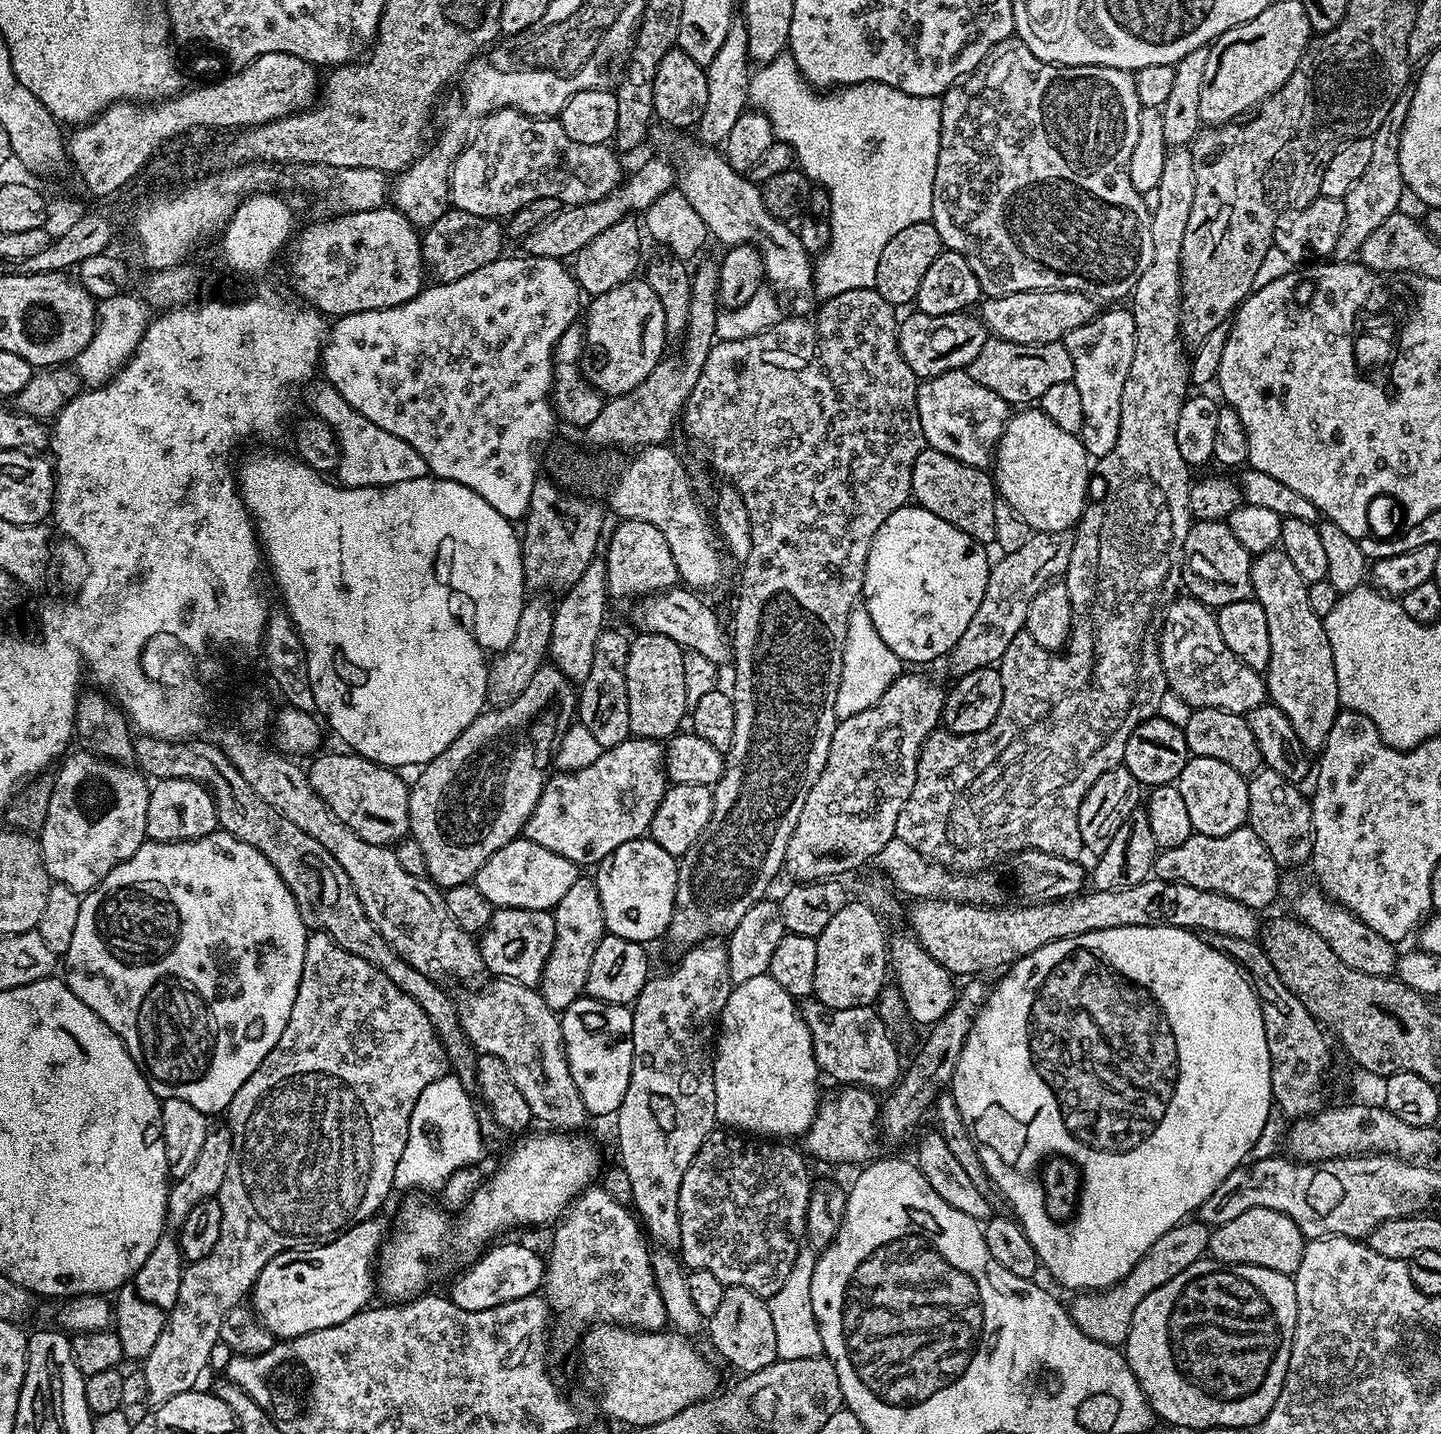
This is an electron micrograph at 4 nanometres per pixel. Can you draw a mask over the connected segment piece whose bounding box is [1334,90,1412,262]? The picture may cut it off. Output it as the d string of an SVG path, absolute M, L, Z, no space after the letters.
M1406 90L1396 99L1394 106L1390 106L1390 114L1382 118L1382 126L1372 132L1374 147L1370 162L1362 178L1358 178L1354 186L1350 186L1343 199L1346 206L1346 222L1342 226L1342 234L1338 234L1338 246L1334 253L1337 261L1351 261L1359 253L1362 242L1366 242L1366 238L1370 238L1370 234L1374 234L1374 230L1382 226L1382 222L1386 222L1386 218L1390 218L1390 214L1394 214L1401 207L1400 199L1406 196L1406 189L1402 166L1398 162L1398 150L1402 146L1402 130L1411 101L1412 93Z

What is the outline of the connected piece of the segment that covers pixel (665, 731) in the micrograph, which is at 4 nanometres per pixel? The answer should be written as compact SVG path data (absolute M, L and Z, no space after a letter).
M640 632L630 640L630 654L626 662L626 698L630 706L630 733L642 740L667 741L681 731L689 711L686 674L684 673L685 649L670 638L653 632Z

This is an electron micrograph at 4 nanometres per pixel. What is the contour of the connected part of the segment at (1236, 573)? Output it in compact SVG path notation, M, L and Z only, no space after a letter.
M1202 520L1193 523L1186 531L1186 542L1182 549L1183 587L1193 600L1198 600L1213 610L1218 610L1230 602L1242 602L1252 596L1253 559L1253 553L1248 552L1246 546L1238 542L1238 538L1234 538L1234 534L1228 529L1224 520Z

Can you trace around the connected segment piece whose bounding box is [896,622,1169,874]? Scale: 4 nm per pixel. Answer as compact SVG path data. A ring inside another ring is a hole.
M1072 622L1072 634L1071 634L1071 636L1069 636L1069 638L1068 638L1068 643L1067 643L1067 645L1066 645L1066 647L1065 647L1065 648L1064 648L1064 649L1063 649L1063 651L1059 651L1059 652L1048 652L1048 651L1046 651L1046 649L1044 649L1044 648L1043 648L1043 647L1042 647L1042 646L1038 646L1038 645L1037 645L1037 644L1034 644L1034 643L1029 643L1029 644L1028 644L1028 645L1027 645L1027 647L1028 647L1028 652L1020 652L1020 647L1021 647L1021 646L1022 646L1022 644L1021 644L1021 641L1020 641L1020 640L1019 640L1019 639L1017 639L1017 640L1015 640L1015 641L1014 641L1014 642L1010 642L1010 646L1006 646L1006 654L1005 654L1005 655L1004 655L1004 657L1002 657L1002 658L1001 658L1001 660L1000 660L1000 661L999 661L999 662L998 662L998 671L999 671L999 673L1000 673L1000 677L1001 677L1001 678L1002 678L1002 706L1001 706L1001 707L1000 707L1000 709L999 709L999 710L998 710L998 714L997 714L997 715L996 715L996 717L995 717L995 718L994 718L994 722L990 722L990 726L989 726L989 727L988 727L988 728L987 728L987 729L986 729L986 730L982 730L982 731L981 731L981 732L979 732L979 734L977 734L977 736L957 736L957 737L955 737L955 740L954 740L954 737L953 737L953 735L952 735L952 733L951 733L951 732L949 732L949 731L947 731L947 730L937 730L937 731L935 731L935 732L931 732L931 733L930 733L930 735L928 735L928 737L927 737L927 738L926 738L926 742L925 742L925 743L924 743L924 745L923 745L923 746L922 746L922 747L920 747L920 757L919 757L919 758L918 758L918 762L917 762L917 780L916 780L916 781L915 781L915 782L914 782L914 788L913 788L913 793L912 793L912 794L910 794L910 796L909 796L909 800L908 800L908 801L906 801L906 802L905 802L905 803L904 803L904 805L903 805L903 806L902 806L902 810L901 810L901 811L900 811L900 813L899 813L899 814L898 814L898 826L897 826L897 827L896 827L896 838L898 838L898 839L902 839L902 841L903 841L903 842L908 842L908 843L909 843L909 844L910 844L910 846L912 846L912 847L913 847L913 848L915 848L915 849L916 849L916 850L918 850L918 851L920 851L920 852L921 852L921 854L923 854L923 855L924 855L924 856L925 856L925 857L926 857L926 859L927 859L927 860L933 860L933 861L934 861L934 862L935 862L935 863L940 863L940 864L941 864L941 865L942 865L942 866L943 866L943 867L946 867L946 868L948 868L948 869L951 869L951 870L952 870L952 871L953 871L953 872L955 872L955 873L971 873L971 874L976 874L976 873L979 873L979 872L980 872L980 871L981 871L981 870L982 870L982 869L979 869L979 868L984 868L984 867L986 867L986 866L987 866L987 864L988 864L988 860L992 860L992 859L994 859L994 858L995 858L995 856L996 856L996 855L998 855L998 854L999 854L999 852L1004 852L1004 854L1011 854L1011 853L1018 853L1018 852L1020 852L1020 851L1022 851L1022 850L1024 850L1024 849L1032 849L1032 850L1034 850L1034 851L1044 851L1044 852L1045 852L1045 853L1046 853L1046 854L1050 854L1050 855L1056 855L1056 856L1061 856L1061 857L1062 857L1062 858L1064 858L1064 859L1070 859L1070 860L1075 860L1075 859L1077 859L1077 857L1079 857L1079 856L1080 856L1080 854L1079 854L1079 852L1081 852L1081 853L1083 853L1083 852L1084 852L1084 851L1085 851L1085 846L1084 846L1084 843L1083 843L1083 842L1082 842L1082 834L1081 834L1081 833L1080 833L1080 831L1079 831L1079 830L1078 830L1078 810L1079 810L1079 809L1080 809L1080 807L1081 807L1081 806L1082 806L1082 802L1083 802L1083 801L1084 801L1084 795L1085 795L1085 794L1087 794L1087 793L1088 793L1088 791L1089 791L1089 790L1090 790L1090 786L1094 786L1094 782L1098 782L1098 778L1102 778L1102 774L1106 774L1106 770L1110 770L1110 769L1111 769L1111 768L1119 768L1119 767L1121 767L1121 765L1123 765L1123 762L1124 762L1124 755L1125 755L1125 754L1126 754L1126 742L1130 742L1130 734L1131 734L1131 733L1132 733L1132 731L1133 731L1133 730L1134 730L1134 729L1135 729L1135 728L1137 728L1137 726L1139 726L1139 725L1140 725L1140 722L1141 722L1141 720L1149 720L1149 718L1151 718L1151 717L1152 717L1152 716L1154 716L1154 715L1157 715L1157 713L1159 713L1159 710L1160 710L1160 703L1161 703L1161 702L1162 702L1162 698L1163 698L1163 697L1164 697L1164 694L1165 694L1165 692L1167 692L1167 691L1169 691L1169 687L1168 687L1168 679L1167 679L1167 678L1166 678L1166 674L1165 674L1165 673L1164 673L1164 664L1163 664L1163 662L1162 662L1162 661L1161 661L1161 660L1160 660L1160 641L1159 641L1159 638L1160 638L1160 634L1161 634L1161 632L1163 632L1163 630L1164 630L1164 624L1155 624L1155 626L1153 626L1153 624L1080 624L1080 623L1078 623L1078 622ZM953 740L954 740L954 743L956 743L956 761L954 761L954 762L953 762L953 764L952 764L952 772L948 772L948 743L950 743L950 742L952 742L952 743L953 743Z

